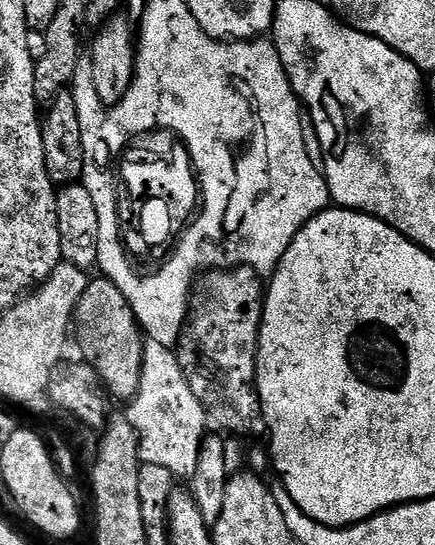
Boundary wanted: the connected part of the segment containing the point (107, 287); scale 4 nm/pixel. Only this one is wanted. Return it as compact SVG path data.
M108 277L94 278L87 285L83 297L79 297L75 316L75 339L76 335L81 342L81 351L85 354L82 355L84 362L90 363L97 371L108 394L114 400L132 400L140 388L140 378L143 376L147 339L127 297Z

